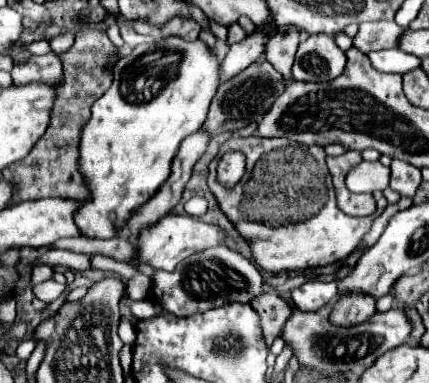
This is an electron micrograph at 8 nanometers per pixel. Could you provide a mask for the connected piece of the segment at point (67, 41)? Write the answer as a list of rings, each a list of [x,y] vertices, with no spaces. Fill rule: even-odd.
[[[67,31],[67,33],[55,35],[51,39],[51,47],[53,47],[55,53],[63,53],[65,49],[69,49],[73,45],[73,39],[75,39],[75,31]]]

